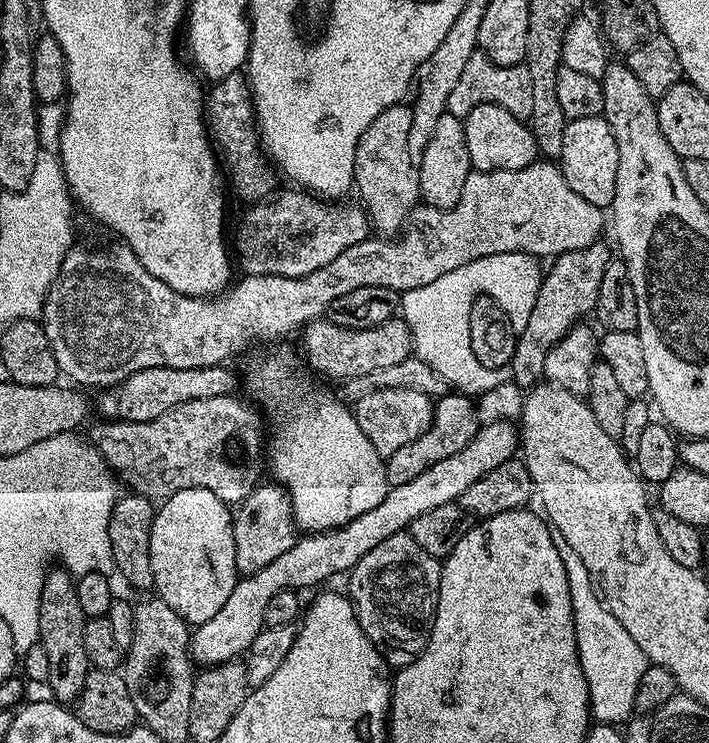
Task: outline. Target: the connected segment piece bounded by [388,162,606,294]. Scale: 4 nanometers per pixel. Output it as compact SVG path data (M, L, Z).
M537 162L522 170L473 170L466 178L466 186L462 186L462 198L458 198L453 208L420 206L413 211L403 233L404 241L400 244L407 265L404 268L399 257L392 261L392 276L388 276L388 284L392 287L389 290L403 294L411 288L426 286L442 278L442 274L450 274L450 270L458 270L458 266L478 262L478 258L490 258L490 254L525 252L537 258L555 258L570 250L582 250L601 239L600 231L604 224L606 228L605 209L590 206L586 198L574 194L555 163Z

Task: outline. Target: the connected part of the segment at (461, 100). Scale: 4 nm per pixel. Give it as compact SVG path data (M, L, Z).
M477 50L470 54L454 90L450 90L448 99L448 113L454 118L464 120L474 110L474 106L493 104L502 106L502 110L510 110L514 118L528 122L534 114L534 86L530 82L530 70L522 64L514 66L498 66L492 59L482 51Z

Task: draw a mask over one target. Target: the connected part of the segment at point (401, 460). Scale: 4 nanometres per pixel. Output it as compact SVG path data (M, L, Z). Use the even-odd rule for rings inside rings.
M444 394L435 401L432 410L432 425L422 438L402 446L393 456L387 457L389 485L410 482L410 478L418 478L422 470L434 466L434 462L442 462L442 458L450 458L450 454L458 454L462 446L466 446L476 437L482 423L481 417L476 417L473 397L467 394ZM456 395L456 396L452 396Z

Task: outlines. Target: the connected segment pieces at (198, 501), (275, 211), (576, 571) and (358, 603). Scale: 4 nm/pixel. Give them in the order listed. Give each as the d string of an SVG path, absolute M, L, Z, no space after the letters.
M178 490L156 509L154 526L150 530L150 566L154 566L155 595L170 606L189 626L206 626L224 607L238 581L236 551L229 505L222 503L210 490Z
M304 190L296 191L300 192L284 192L280 197L277 195L267 202L253 203L249 207L252 209L241 218L240 229L236 232L236 244L234 240L234 256L238 261L239 271L240 268L242 270L241 273L250 276L270 275L286 278L306 276L333 262L334 258L342 254L347 247L354 246L355 243L360 243L370 236L368 214L359 203L327 204L324 198L317 198Z
M548 525L550 539L558 554L562 557L562 566L566 566L566 578L570 582L570 602L574 610L574 630L578 642L578 654L582 674L588 683L588 706L593 721L601 724L620 726L633 715L634 694L638 694L638 682L642 674L646 674L649 658L626 634L626 626L614 618L614 614L604 604L596 585L593 584L586 566L582 566L582 558L574 554L574 550L567 544L566 538L558 531L558 526Z
M411 531L390 534L370 554L362 554L352 571L347 573L347 599L352 602L356 619L364 627L366 638L380 649L393 669L414 662L426 650L436 621L440 597L441 561L435 560L418 542Z

